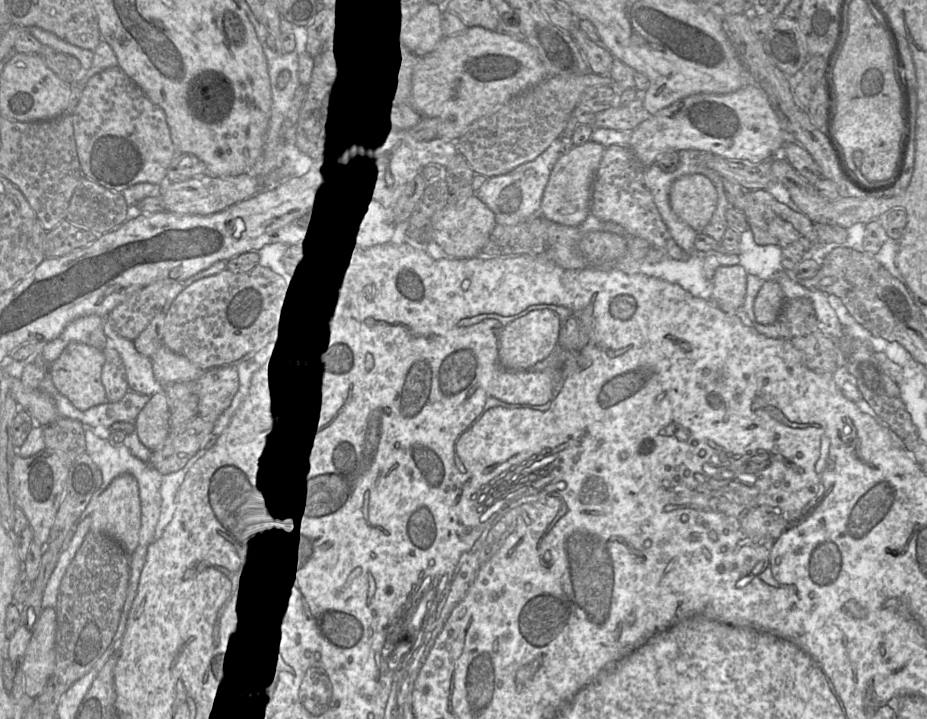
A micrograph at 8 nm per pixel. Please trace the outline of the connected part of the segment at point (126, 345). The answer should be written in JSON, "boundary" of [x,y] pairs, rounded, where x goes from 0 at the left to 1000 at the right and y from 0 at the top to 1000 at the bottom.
{"boundary":[[[111,442],[111,460],[132,498],[139,541],[161,551],[175,545],[176,535],[166,522],[163,498],[152,494],[143,474],[126,465],[115,442]]]}

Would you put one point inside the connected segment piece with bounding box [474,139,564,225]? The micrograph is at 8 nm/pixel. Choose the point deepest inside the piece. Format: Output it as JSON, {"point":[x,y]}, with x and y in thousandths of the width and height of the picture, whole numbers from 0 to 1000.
{"point":[554,274]}

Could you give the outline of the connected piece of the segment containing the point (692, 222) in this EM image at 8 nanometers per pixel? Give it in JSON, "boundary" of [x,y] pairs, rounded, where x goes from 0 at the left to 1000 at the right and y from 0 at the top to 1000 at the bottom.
{"boundary":[[[738,243],[726,253],[722,280],[726,295],[736,307],[758,324],[771,295],[775,268],[762,245]]]}

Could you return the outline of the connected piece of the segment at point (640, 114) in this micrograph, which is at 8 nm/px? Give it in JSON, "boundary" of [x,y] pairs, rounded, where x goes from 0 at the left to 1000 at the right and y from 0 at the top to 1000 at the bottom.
{"boundary":[[[687,125],[683,140],[672,149],[657,149],[642,159],[640,177],[682,184],[698,161],[694,147],[696,127]]]}

